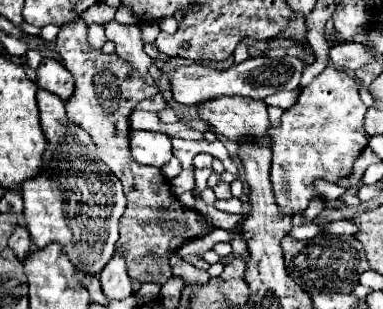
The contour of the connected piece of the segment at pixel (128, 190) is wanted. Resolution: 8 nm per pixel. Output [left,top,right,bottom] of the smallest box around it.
[55,19,213,283]

